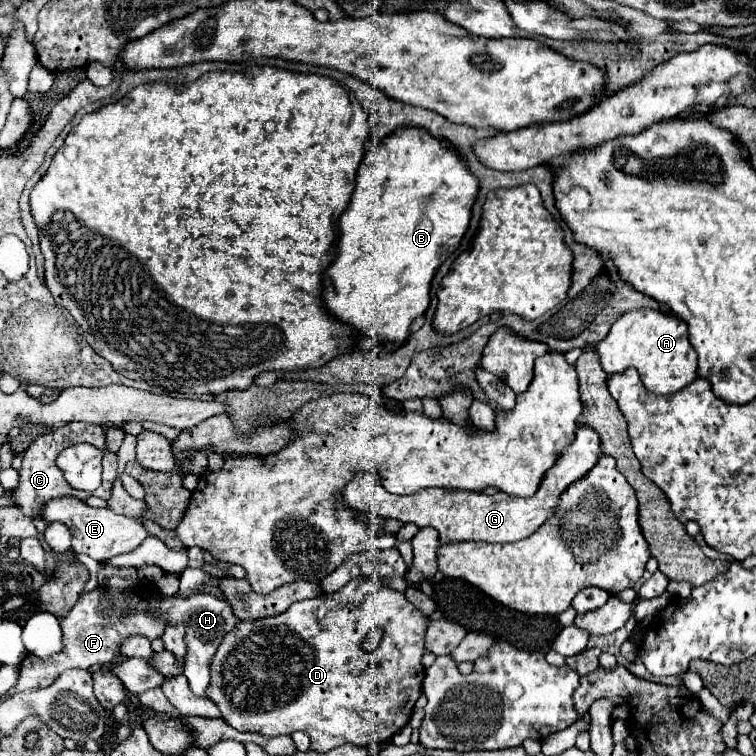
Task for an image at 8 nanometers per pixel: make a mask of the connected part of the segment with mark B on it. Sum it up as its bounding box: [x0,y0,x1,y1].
[323,127,479,343]

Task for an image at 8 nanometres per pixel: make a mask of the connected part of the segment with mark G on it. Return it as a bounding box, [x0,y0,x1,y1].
[345,427,601,543]

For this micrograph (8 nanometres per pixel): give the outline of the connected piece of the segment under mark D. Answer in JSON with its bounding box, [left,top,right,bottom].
[207,575,427,753]

